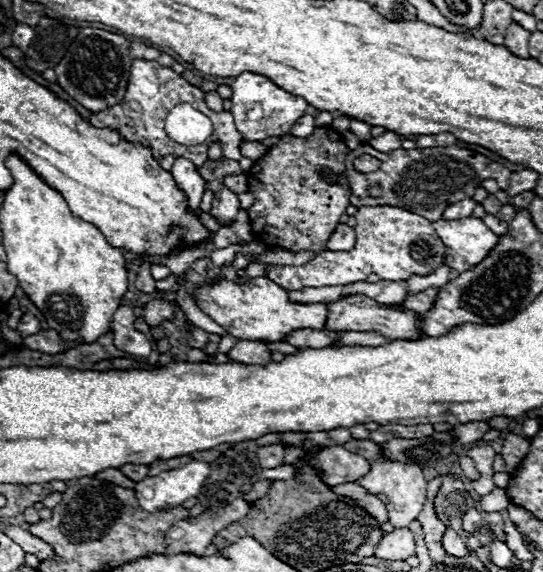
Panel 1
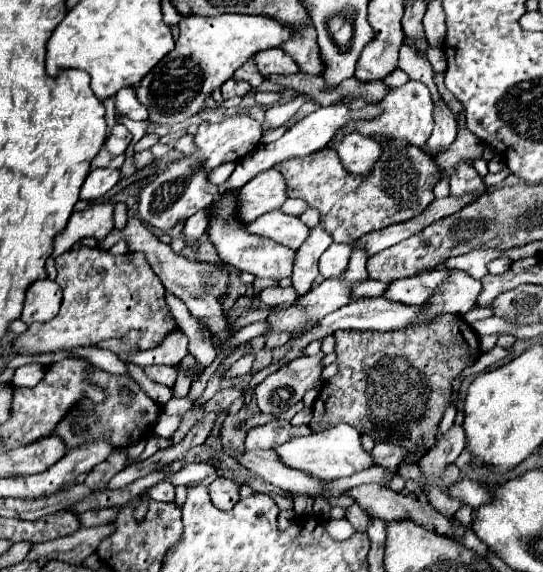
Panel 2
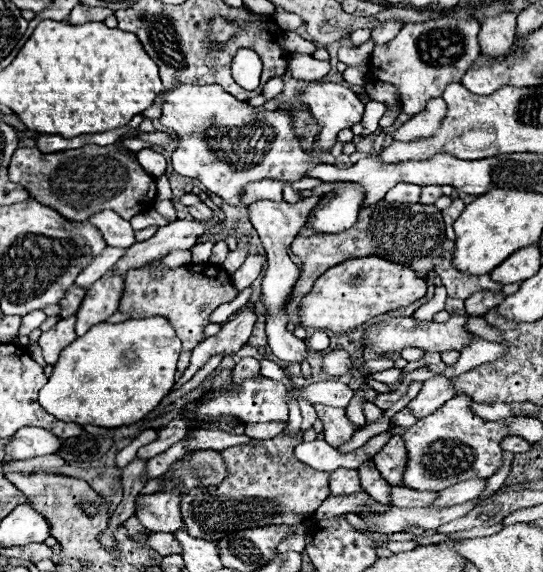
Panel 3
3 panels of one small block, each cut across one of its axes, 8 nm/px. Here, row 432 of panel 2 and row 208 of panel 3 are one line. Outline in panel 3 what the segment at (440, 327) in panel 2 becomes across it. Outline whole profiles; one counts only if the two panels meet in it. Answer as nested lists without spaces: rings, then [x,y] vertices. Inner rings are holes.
[[[380,200],[378,204],[370,208],[360,208],[358,222],[340,234],[314,234],[308,236],[306,230],[302,230],[294,242],[292,242],[292,254],[300,258],[302,262],[302,272],[296,282],[294,294],[296,296],[306,296],[310,288],[314,286],[314,280],[322,276],[328,268],[350,260],[350,258],[362,258],[362,256],[380,256],[392,262],[402,262],[410,264],[420,278],[424,278],[428,272],[432,272],[434,264],[438,262],[442,254],[442,242],[446,240],[444,232],[444,220],[440,210],[436,210],[432,204],[386,204]]]

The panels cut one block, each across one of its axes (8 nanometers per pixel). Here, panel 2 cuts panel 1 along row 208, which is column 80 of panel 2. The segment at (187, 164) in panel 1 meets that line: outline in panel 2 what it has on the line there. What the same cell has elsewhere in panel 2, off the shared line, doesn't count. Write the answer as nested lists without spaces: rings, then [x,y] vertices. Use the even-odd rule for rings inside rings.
[[[98,168],[98,170],[92,170],[80,190],[80,198],[82,200],[96,200],[96,198],[102,198],[108,190],[112,190],[122,178],[122,172],[120,170],[114,170],[114,168]]]

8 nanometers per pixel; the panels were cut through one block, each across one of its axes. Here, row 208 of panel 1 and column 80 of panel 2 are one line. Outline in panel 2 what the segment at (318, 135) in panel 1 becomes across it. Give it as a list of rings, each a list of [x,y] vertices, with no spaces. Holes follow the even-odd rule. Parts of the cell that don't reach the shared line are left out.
[[[82,246],[80,250],[68,250],[62,256],[58,256],[56,268],[58,268],[56,282],[64,290],[60,312],[46,324],[32,324],[14,344],[14,350],[18,354],[40,354],[40,352],[70,350],[76,346],[90,346],[108,338],[122,338],[130,330],[140,331],[138,348],[140,351],[145,351],[155,348],[167,335],[180,329],[170,318],[170,308],[166,304],[166,290],[142,252],[128,252],[122,256],[114,256],[102,248]]]

